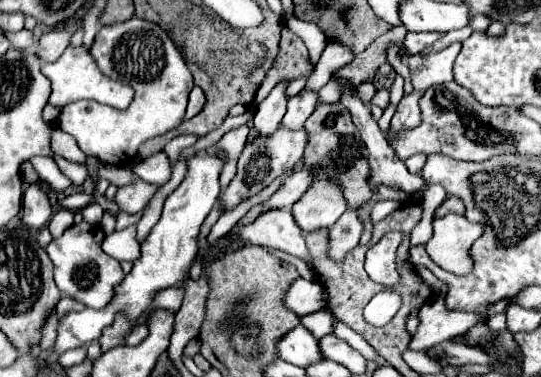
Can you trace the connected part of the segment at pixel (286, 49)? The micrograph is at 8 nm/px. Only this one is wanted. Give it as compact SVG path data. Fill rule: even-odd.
M283 27L279 55L277 55L271 71L267 73L265 81L261 83L261 87L253 99L253 105L259 105L277 83L293 81L297 77L309 77L311 71L313 71L313 63L307 55L307 47L289 27Z

